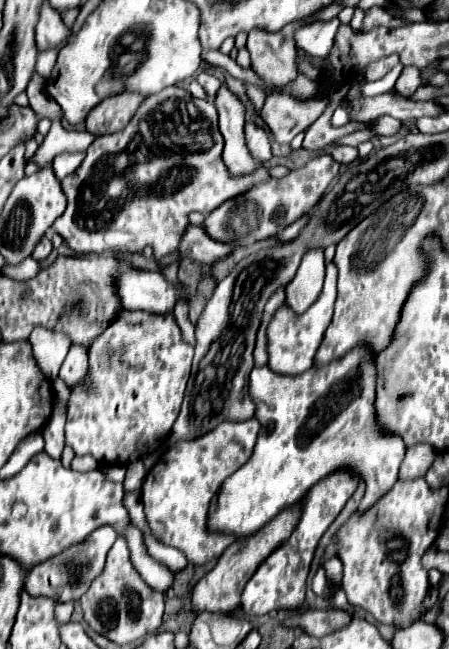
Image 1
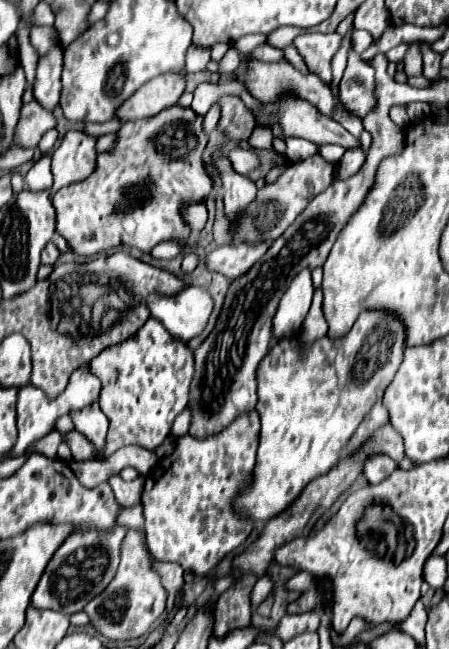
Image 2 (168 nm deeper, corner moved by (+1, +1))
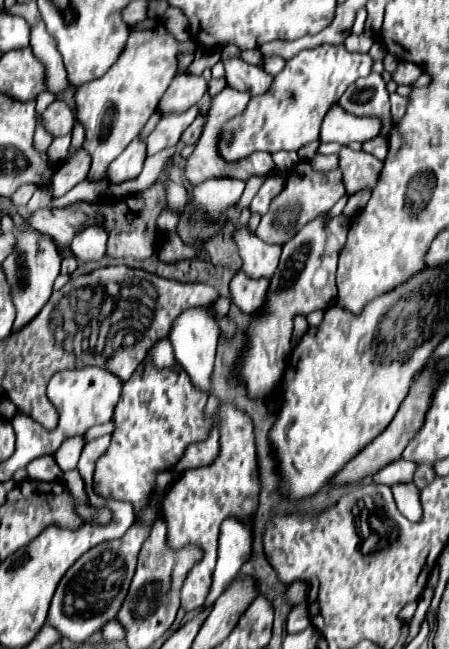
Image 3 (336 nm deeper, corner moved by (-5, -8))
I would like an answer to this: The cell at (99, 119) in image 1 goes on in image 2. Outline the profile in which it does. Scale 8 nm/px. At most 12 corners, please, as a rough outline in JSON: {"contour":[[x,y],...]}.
{"contour":[[161,74],[117,110],[117,120],[149,118],[177,104],[183,74]]}

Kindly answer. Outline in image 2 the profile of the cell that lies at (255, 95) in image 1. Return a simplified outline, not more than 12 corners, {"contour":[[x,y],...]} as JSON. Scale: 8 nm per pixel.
{"contour":[[257,126],[249,138],[253,148],[271,150],[269,126]]}

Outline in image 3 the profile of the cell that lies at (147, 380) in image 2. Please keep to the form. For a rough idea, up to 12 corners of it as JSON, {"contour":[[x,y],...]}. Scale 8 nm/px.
{"contour":[[169,339],[123,385],[93,489],[145,509],[155,477],[207,439]]}

